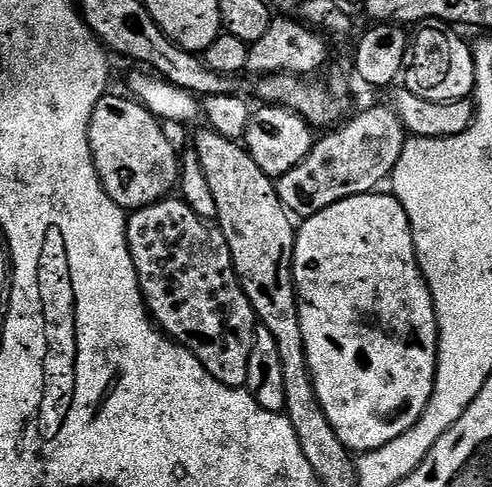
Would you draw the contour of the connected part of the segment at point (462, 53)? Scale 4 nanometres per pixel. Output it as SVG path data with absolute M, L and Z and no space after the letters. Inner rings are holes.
M427 19L414 28L409 39L409 58L402 82L425 101L461 101L471 99L475 89L475 52L472 44L458 35L454 26L438 19Z

